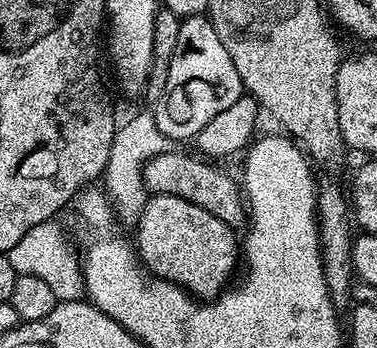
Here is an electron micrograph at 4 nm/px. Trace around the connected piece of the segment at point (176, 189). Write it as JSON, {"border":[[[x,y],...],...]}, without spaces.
{"border":[[[177,149],[163,151],[144,165],[144,185],[148,192],[151,195],[168,195],[181,197],[181,201],[193,201],[193,205],[205,209],[205,213],[213,213],[213,217],[225,221],[232,229],[239,229],[239,226],[242,228],[249,212],[245,206],[240,180],[236,176],[234,179],[229,172],[222,171],[219,168],[222,166],[214,162],[177,151]]]}

